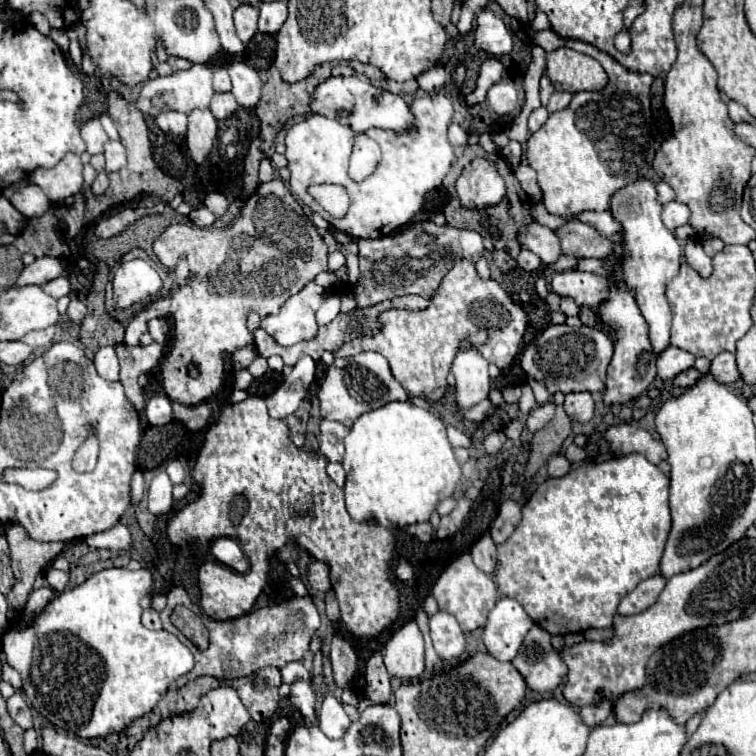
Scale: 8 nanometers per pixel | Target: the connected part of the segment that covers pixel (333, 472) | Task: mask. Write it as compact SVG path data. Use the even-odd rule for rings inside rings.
M329 464L327 466L327 474L329 478L337 484L337 486L343 486L345 484L345 470L341 464Z

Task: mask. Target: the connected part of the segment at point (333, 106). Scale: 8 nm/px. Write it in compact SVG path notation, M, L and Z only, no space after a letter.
M357 74L329 78L323 84L319 84L317 90L313 92L311 110L315 114L335 118L347 126L353 126L353 130L359 130L359 132L369 130L369 128L411 132L415 128L415 116L411 114L409 104L401 96L385 92L381 88L375 88L369 80L363 80Z

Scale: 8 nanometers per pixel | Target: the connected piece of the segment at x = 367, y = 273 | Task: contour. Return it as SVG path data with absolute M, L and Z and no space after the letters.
M415 222L391 236L359 240L359 266L363 282L359 282L355 288L349 286L349 292L357 296L357 304L361 308L405 294L419 294L429 300L433 298L441 278L451 270L455 260L467 258L475 264L481 256L483 238L477 232L451 228L447 224L435 226L433 222Z

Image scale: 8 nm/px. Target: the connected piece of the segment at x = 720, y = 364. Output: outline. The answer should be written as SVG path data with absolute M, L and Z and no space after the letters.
M723 352L719 356L715 356L711 360L711 368L709 374L721 382L721 384L733 384L739 380L739 370L737 370L737 362L735 362L735 354L731 352Z

